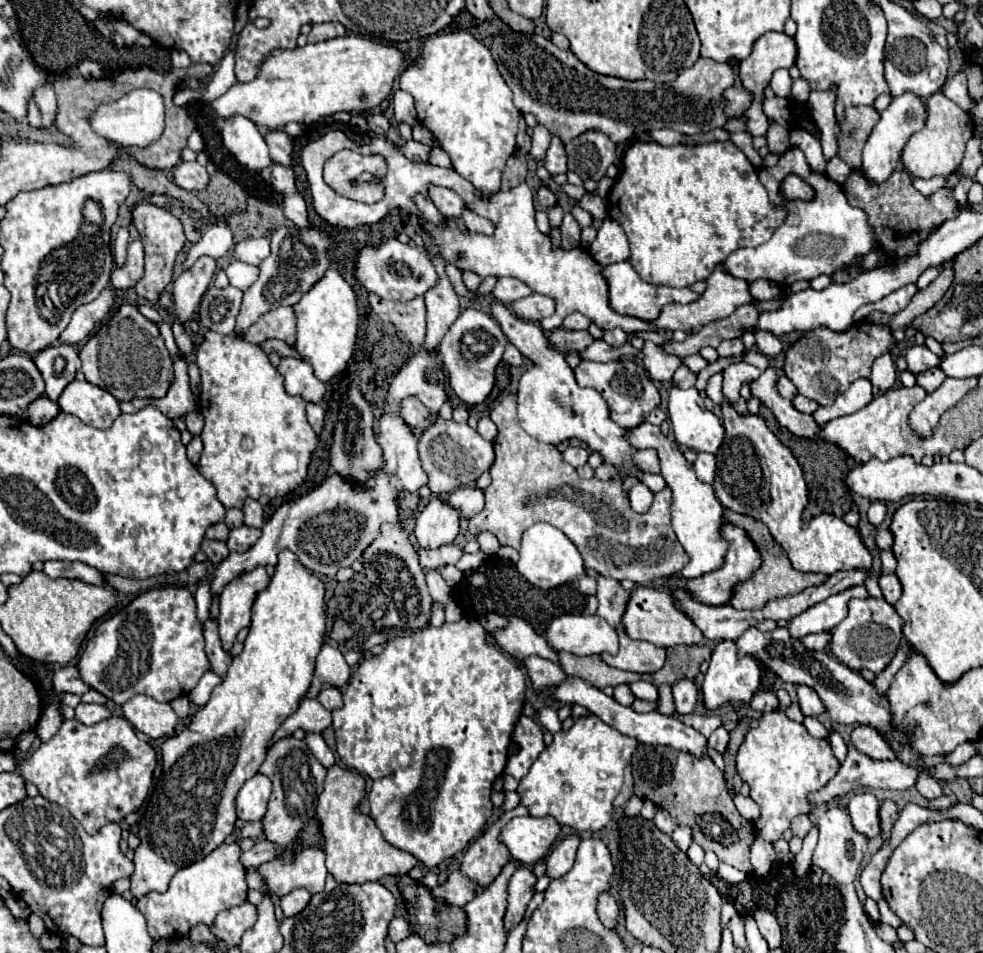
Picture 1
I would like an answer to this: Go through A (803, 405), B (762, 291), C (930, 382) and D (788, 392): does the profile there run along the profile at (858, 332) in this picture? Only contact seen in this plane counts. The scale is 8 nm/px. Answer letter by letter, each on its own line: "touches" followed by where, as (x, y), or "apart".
A: touches (809, 398)
B: apart
C: apart
D: touches (792, 383)

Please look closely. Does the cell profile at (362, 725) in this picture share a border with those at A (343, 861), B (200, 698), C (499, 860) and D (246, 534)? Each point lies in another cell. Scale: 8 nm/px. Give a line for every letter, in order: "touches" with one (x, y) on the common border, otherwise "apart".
A: touches (390, 842)
B: apart
C: touches (472, 841)
D: apart

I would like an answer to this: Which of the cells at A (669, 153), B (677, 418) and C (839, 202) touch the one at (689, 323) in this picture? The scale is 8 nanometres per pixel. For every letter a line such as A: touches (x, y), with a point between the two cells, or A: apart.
A: touches (712, 270)
B: apart
C: touches (734, 276)

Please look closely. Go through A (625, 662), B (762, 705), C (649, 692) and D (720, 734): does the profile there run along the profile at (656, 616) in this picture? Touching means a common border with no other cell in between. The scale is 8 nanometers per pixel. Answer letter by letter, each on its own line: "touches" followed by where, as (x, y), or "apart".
A: touches (640, 639)
B: apart
C: apart
D: apart

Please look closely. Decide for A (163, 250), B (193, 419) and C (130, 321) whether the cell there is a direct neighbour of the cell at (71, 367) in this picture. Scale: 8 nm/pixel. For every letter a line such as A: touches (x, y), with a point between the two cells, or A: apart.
A: apart
B: apart
C: touches (80, 360)

